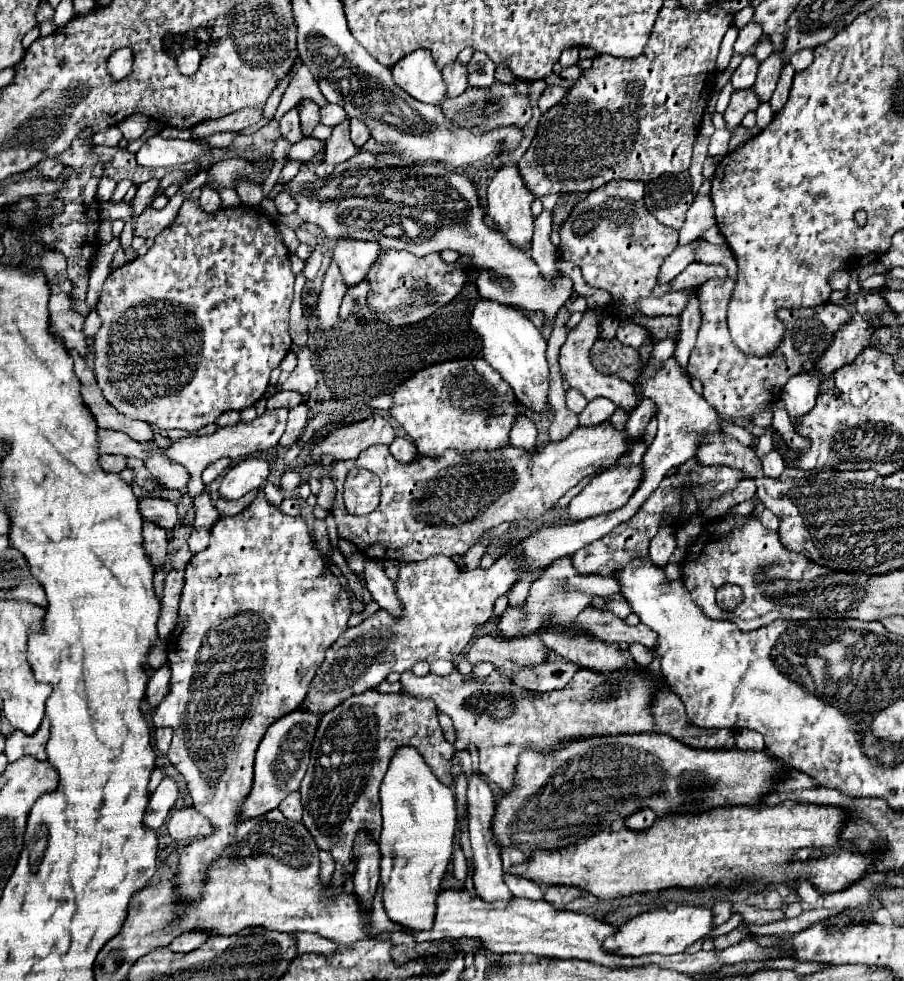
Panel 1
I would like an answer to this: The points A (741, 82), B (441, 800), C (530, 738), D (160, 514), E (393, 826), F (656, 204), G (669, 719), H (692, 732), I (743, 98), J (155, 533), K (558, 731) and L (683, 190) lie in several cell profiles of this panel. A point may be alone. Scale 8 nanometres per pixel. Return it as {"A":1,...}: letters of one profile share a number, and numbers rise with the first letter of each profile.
{"A":1,"B":2,"C":3,"D":4,"E":2,"F":5,"G":6,"H":6,"I":7,"J":8,"K":3,"L":5}

